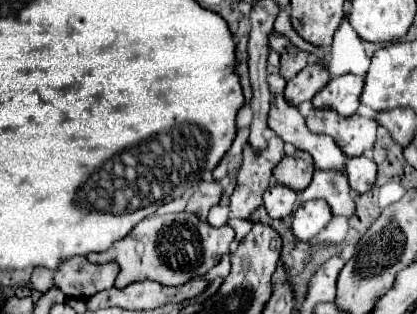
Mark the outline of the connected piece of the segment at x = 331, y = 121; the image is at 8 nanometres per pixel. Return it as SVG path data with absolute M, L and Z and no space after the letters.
M311 109L307 115L307 127L317 135L333 137L347 157L359 157L365 149L371 149L377 131L377 123L369 117L341 117L335 111L323 109Z

